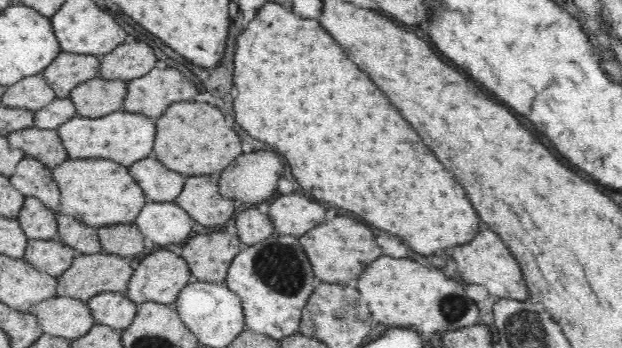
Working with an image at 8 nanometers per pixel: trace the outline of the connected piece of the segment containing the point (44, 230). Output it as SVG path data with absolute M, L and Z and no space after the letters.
M25 197L18 213L18 225L29 239L52 240L58 233L56 211L43 205L38 198Z

